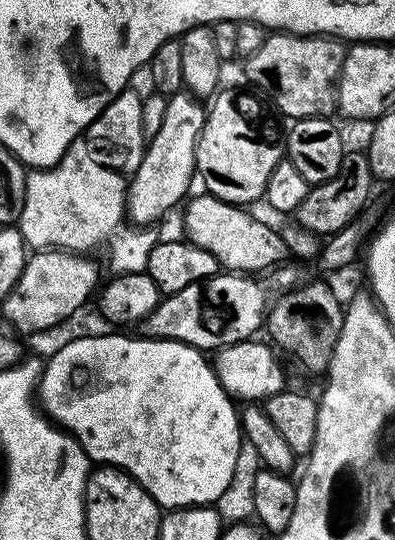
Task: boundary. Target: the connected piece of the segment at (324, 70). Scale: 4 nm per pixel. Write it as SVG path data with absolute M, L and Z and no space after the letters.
M277 31L266 38L258 51L246 58L246 80L254 86L265 87L278 109L291 121L307 116L330 116L337 109L332 89L346 50L342 40L329 35Z

